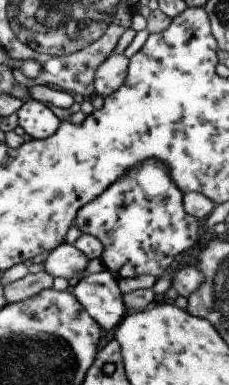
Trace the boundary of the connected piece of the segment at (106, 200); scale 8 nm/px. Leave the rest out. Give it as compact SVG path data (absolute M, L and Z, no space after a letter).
M156 158L142 160L138 166L126 170L126 174L111 184L108 190L78 209L73 225L78 226L82 234L101 240L103 253L100 260L103 268L110 271L117 281L122 278L136 278L142 274L152 274L156 279L166 276L174 258L190 250L200 236L200 222L184 210L182 191L170 178L164 162Z

